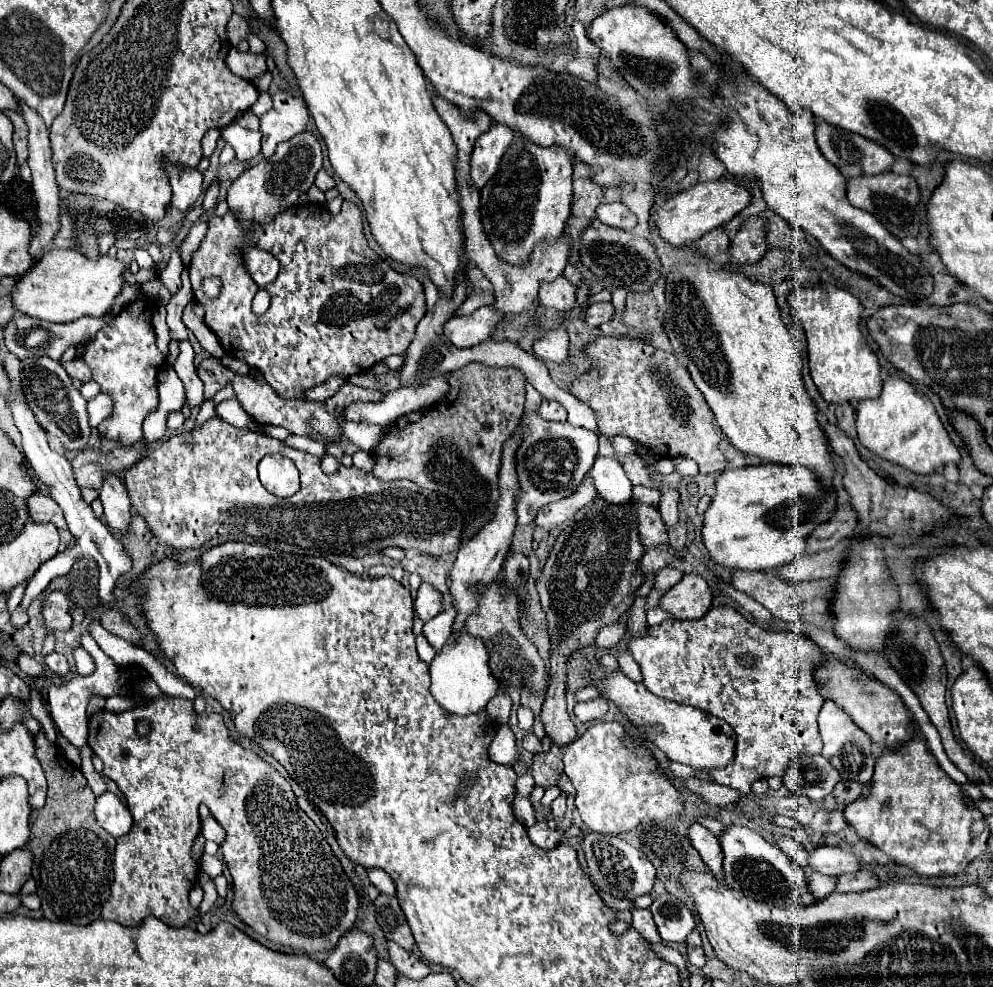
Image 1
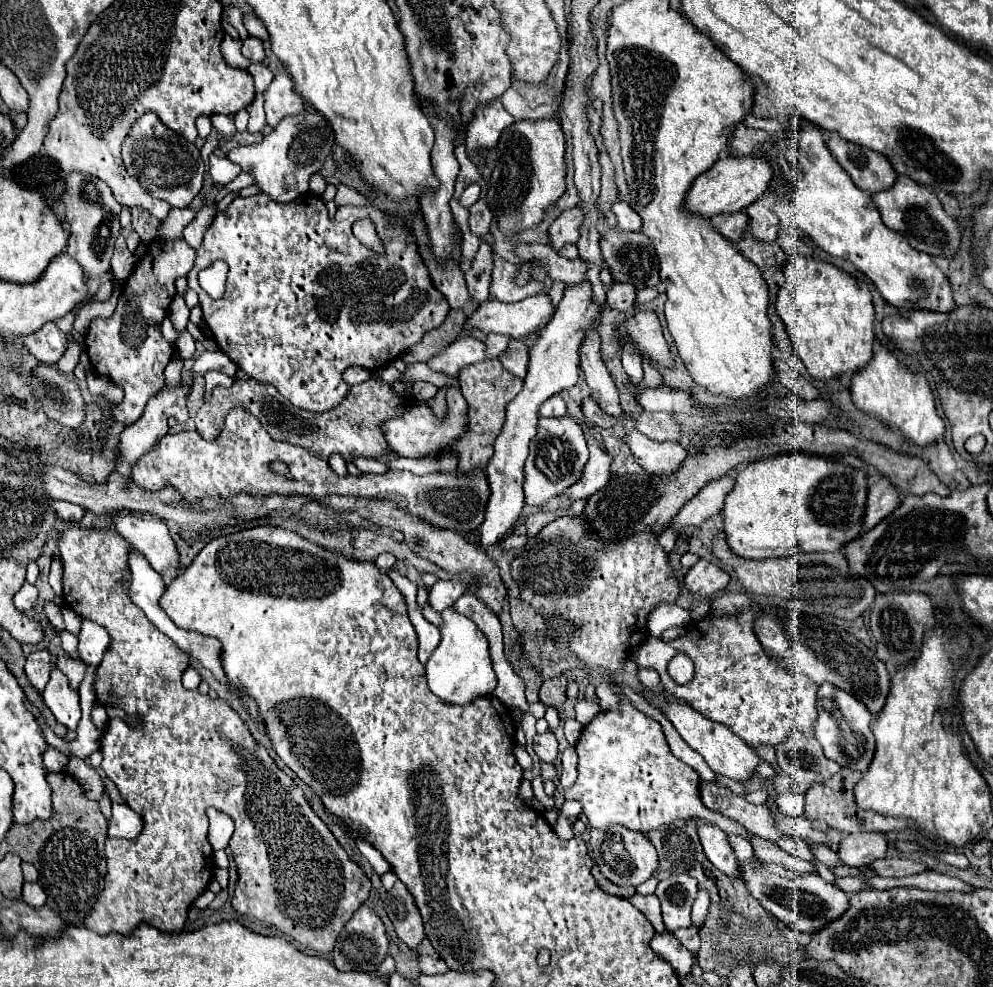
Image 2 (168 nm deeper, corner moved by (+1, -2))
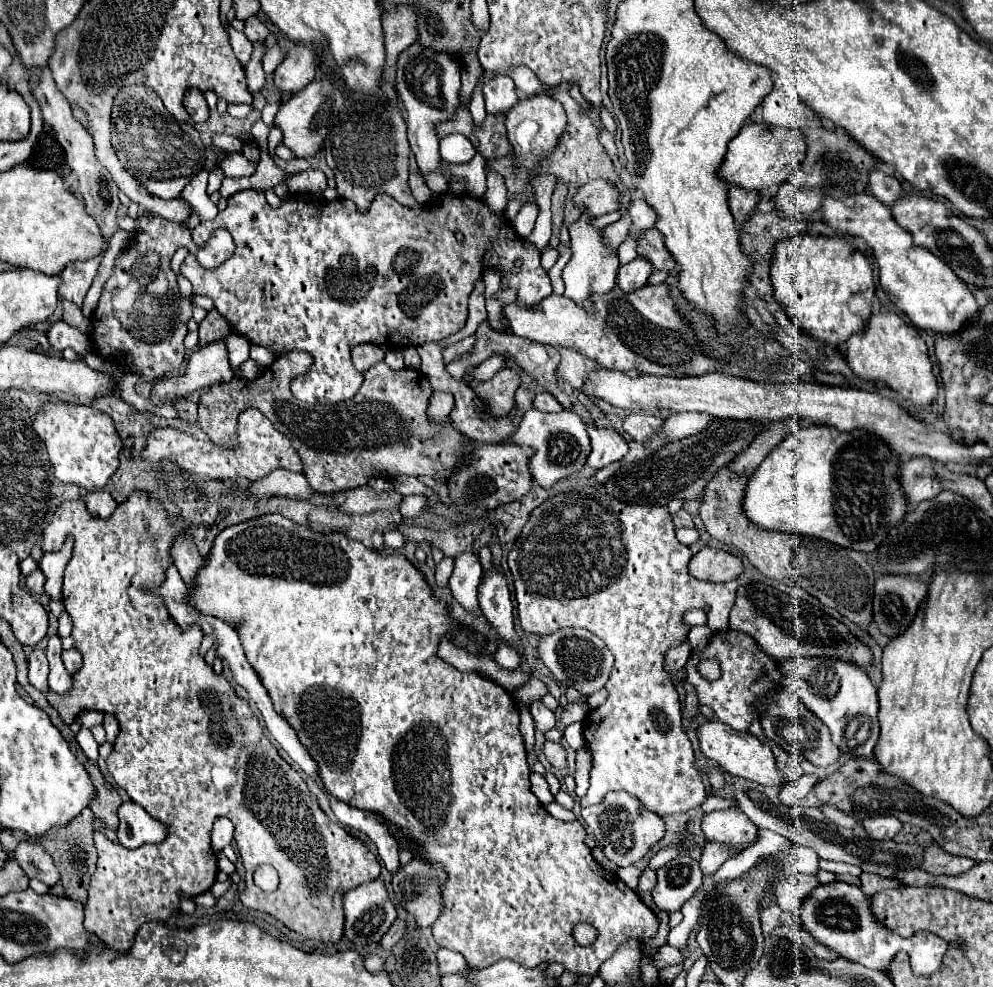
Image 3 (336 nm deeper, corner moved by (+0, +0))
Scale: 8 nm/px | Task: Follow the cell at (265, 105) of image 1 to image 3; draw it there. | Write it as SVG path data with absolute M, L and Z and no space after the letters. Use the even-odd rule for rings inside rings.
M272 47L266 55L264 55L264 59L262 59L262 65L264 65L264 73L266 75L270 75L270 73L274 73L274 69L280 65L280 61L284 59L284 53L282 53L282 49L280 47Z

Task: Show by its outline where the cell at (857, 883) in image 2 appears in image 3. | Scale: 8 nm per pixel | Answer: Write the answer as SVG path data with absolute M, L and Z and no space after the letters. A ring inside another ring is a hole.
M862 873L860 875L860 889L868 897L872 897L874 893L878 893L882 889L892 889L892 887L900 887L900 883L896 879L880 877L880 875L874 875L874 873Z

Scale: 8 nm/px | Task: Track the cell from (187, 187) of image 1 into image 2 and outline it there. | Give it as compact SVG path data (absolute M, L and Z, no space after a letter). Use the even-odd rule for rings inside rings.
M147 111L143 113L129 129L123 147L121 147L123 163L127 173L139 181L139 185L153 197L167 201L171 207L189 207L193 197L203 187L205 165L199 155L195 143L189 143L169 127L161 123L161 119Z

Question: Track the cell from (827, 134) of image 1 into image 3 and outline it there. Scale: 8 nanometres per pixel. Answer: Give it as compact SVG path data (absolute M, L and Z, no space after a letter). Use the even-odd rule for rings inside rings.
M880 167L872 169L870 179L868 179L868 189L884 205L892 205L896 201L896 197L900 199L904 195L904 191L900 187L900 181L896 177L888 175L886 171L882 171Z

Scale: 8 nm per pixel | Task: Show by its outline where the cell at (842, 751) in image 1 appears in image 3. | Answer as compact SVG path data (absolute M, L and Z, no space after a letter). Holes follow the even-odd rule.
M788 659L780 663L784 685L798 693L814 717L824 721L834 745L842 753L854 757L872 757L880 727L878 727L878 695L868 675L856 665L836 659Z

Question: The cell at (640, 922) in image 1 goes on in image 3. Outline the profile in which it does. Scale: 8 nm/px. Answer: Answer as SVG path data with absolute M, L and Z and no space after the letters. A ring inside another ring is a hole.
M644 869L640 883L636 887L636 893L648 893L650 895L654 891L654 887L656 887L656 873L650 871L650 869Z

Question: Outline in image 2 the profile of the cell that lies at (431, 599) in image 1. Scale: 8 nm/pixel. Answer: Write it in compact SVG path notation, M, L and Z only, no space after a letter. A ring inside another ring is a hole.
M437 581L431 589L429 589L429 601L431 605L435 605L435 611L443 611L445 607L453 605L463 593L467 591L465 583L459 581Z

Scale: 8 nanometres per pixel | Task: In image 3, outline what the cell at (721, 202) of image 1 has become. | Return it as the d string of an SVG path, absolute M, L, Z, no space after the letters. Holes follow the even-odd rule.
M746 123L740 133L728 143L728 153L718 167L720 179L730 187L742 187L746 193L764 191L772 185L780 185L786 177L800 165L806 151L806 139L798 131L788 131L782 127L762 127L756 123Z

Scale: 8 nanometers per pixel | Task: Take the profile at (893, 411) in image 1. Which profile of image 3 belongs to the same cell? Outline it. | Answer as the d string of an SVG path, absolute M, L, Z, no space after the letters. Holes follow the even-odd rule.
M876 307L864 333L852 335L846 341L846 361L854 375L868 383L882 383L900 397L914 403L914 407L928 407L938 395L938 383L932 373L928 349L924 339L896 313Z

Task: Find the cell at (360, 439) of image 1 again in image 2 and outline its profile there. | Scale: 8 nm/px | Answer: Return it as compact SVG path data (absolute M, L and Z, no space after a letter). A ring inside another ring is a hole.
M455 386L447 390L446 401L449 413L445 421L439 421L426 402L413 402L403 417L385 423L383 431L391 451L395 451L401 457L423 457L425 453L437 453L445 449L451 441L459 439L467 429L467 401L463 399L460 389Z

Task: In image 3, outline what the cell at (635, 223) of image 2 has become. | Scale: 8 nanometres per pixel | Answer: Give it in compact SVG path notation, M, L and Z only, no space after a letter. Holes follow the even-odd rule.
M632 199L628 205L628 215L632 219L632 229L634 231L644 231L654 227L656 221L656 213L652 211L652 207L648 203L644 203L642 199Z

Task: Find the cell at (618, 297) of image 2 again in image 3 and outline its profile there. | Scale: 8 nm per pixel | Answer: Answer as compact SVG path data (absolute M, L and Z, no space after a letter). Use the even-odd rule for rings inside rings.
M636 257L634 261L626 263L624 267L618 269L618 277L616 277L616 285L620 289L624 289L624 293L632 293L632 289L640 289L646 285L648 277L652 273L652 267L646 259Z

